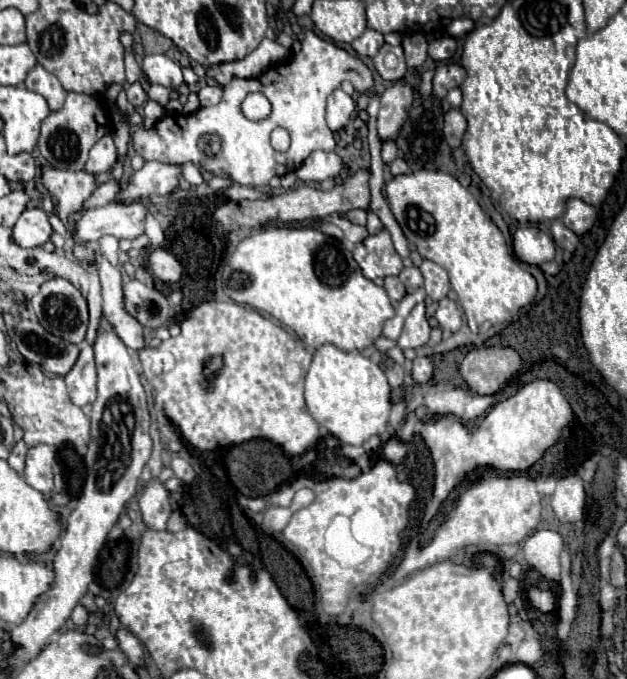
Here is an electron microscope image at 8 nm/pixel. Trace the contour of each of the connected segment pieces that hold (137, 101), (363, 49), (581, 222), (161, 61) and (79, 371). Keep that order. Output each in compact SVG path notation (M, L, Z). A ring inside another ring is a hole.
M133 83L133 85L127 89L127 99L129 99L131 105L139 107L139 105L145 105L145 101L147 101L149 97L147 97L147 93L143 91L141 83Z
M367 29L361 37L357 37L357 39L351 43L351 47L353 47L359 55L363 55L363 57L375 57L377 51L379 51L383 45L385 45L383 35L377 33L377 31L373 31L373 29Z
M569 199L567 201L567 211L561 217L565 221L565 225L569 225L569 229L573 229L577 235L587 233L593 227L593 221L597 217L595 207L587 205L581 199Z
M145 55L143 73L153 85L163 85L167 89L179 89L183 85L181 65L167 55Z
M87 337L81 349L81 357L77 359L77 365L65 375L65 383L75 405L83 407L95 401L97 373L95 373L95 359L93 359L93 339Z

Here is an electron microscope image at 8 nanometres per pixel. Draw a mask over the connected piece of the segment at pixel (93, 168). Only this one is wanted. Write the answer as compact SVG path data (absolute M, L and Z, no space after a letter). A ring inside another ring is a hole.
M111 135L101 137L101 141L97 141L97 145L91 149L89 153L89 161L85 165L85 171L99 175L109 171L117 161L117 149Z

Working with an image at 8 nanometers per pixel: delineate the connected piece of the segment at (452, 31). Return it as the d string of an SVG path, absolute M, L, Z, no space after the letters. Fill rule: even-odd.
M461 17L451 21L451 23L447 26L447 33L452 37L460 37L470 32L473 28L473 20Z

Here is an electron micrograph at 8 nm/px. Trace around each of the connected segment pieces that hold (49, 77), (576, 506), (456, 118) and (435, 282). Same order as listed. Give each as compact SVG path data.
M35 65L29 71L29 75L25 79L25 87L29 91L35 91L35 93L43 95L47 99L51 111L59 111L63 101L65 101L65 97L67 97L67 91L61 87L59 79L53 73L49 73L45 67L41 67L41 65Z
M569 475L557 481L557 489L551 497L551 507L561 523L575 523L583 517L585 487L579 475Z
M451 109L445 113L445 139L451 149L461 147L461 139L463 139L465 129L467 129L467 121L459 109Z
M423 259L419 269L421 269L423 277L425 277L425 291L427 291L427 295L433 301L441 301L447 295L449 287L451 287L445 269L441 269L437 263L433 263L429 259Z

